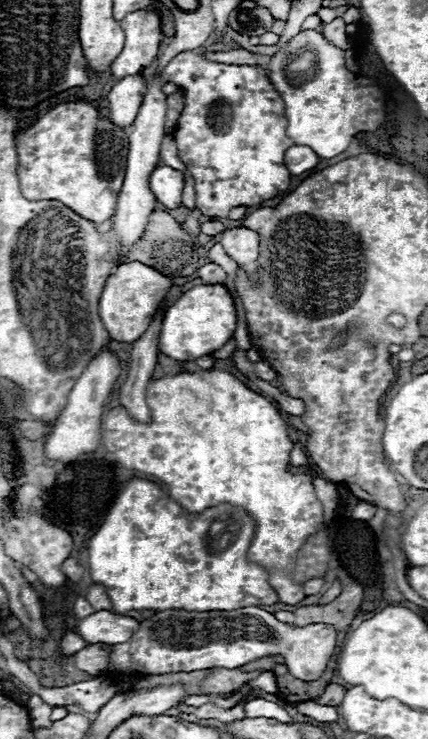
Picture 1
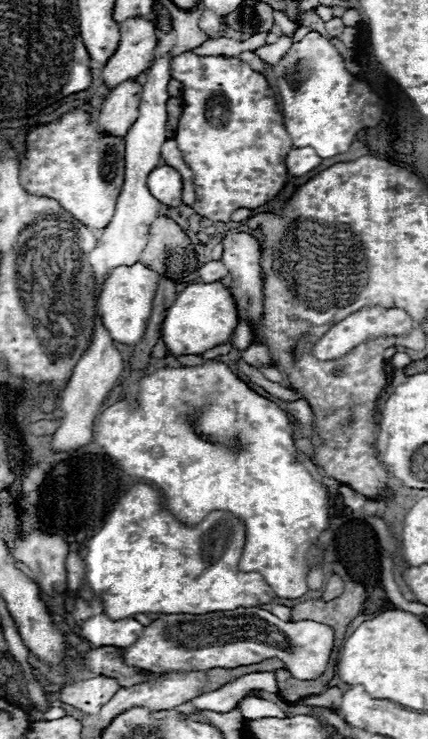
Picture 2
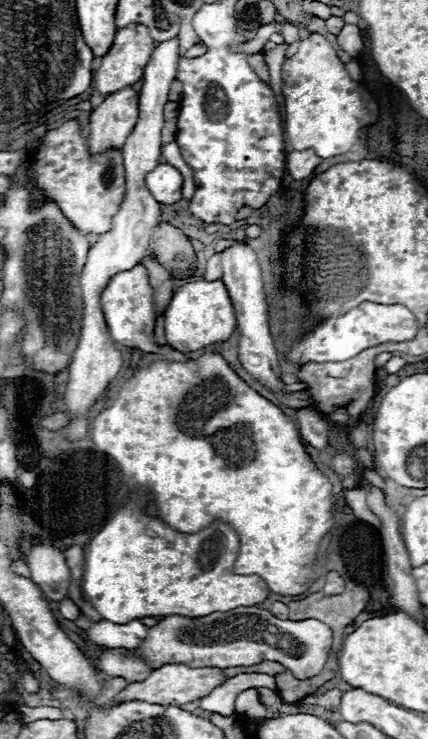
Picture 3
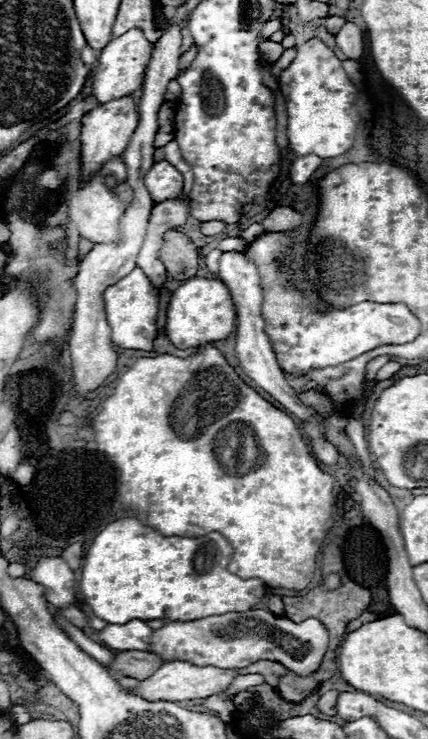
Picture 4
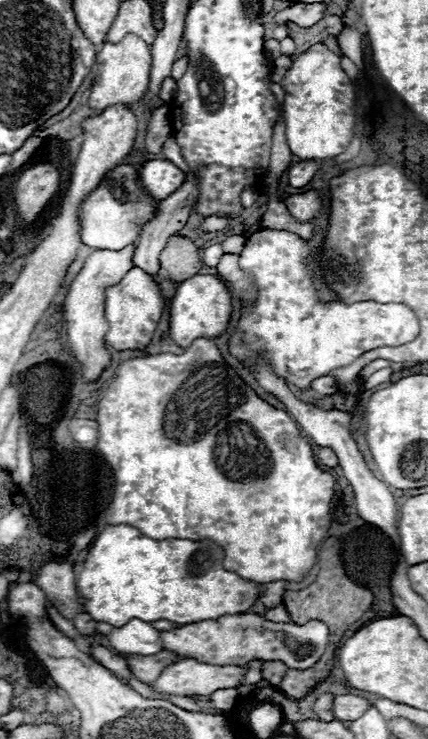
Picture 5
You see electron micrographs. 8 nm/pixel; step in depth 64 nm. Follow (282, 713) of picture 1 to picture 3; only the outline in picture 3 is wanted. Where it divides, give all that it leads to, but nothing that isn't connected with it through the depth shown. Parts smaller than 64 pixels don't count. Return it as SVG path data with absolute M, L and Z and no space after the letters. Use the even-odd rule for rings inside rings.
M244 690L238 698L236 698L236 712L246 714L248 718L272 718L272 714L262 706L262 702L256 696L256 690Z

